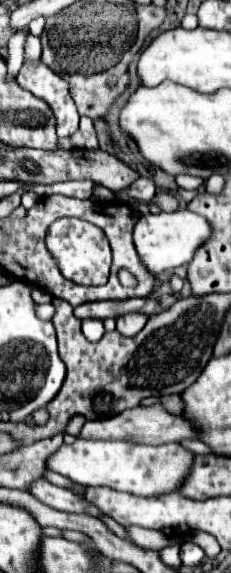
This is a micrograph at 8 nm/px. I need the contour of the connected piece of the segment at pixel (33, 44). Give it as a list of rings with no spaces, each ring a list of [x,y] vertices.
[[[28,34],[26,38],[26,44],[24,44],[24,64],[28,62],[40,62],[40,52],[42,52],[42,46],[40,46],[40,40],[32,34]]]

